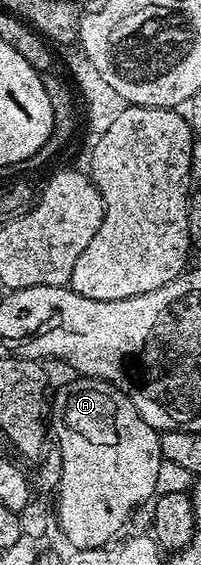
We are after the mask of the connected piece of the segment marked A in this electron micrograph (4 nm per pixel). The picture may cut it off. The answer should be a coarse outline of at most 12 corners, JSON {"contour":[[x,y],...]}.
{"contour":[[98,378],[54,389],[58,531],[110,545],[156,495],[160,433]]}

